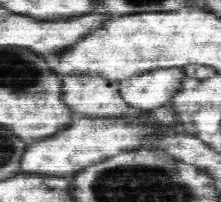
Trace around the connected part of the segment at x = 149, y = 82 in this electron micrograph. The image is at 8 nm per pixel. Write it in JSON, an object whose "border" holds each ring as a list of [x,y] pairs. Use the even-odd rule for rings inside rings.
{"border":[[[182,65],[151,68],[120,81],[124,99],[139,110],[159,108],[170,103],[183,88],[185,72]]]}

